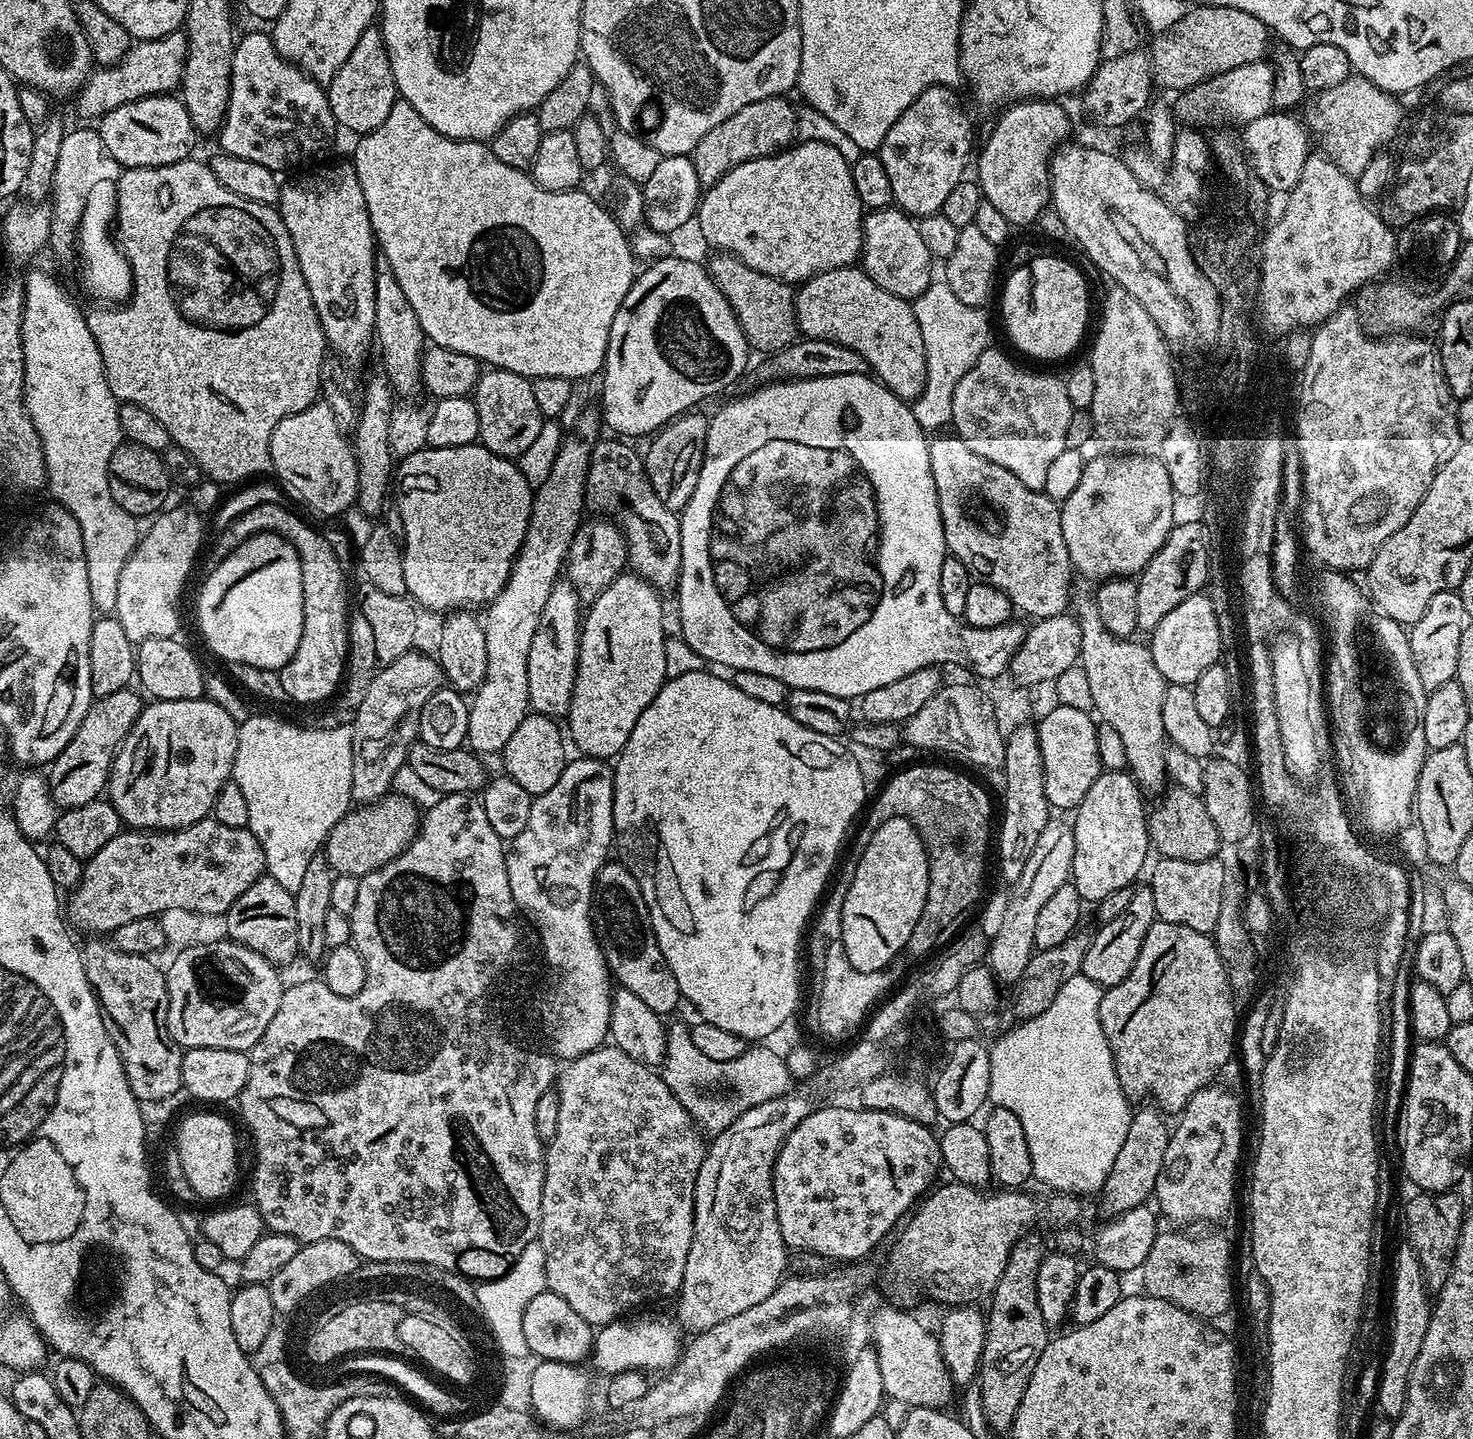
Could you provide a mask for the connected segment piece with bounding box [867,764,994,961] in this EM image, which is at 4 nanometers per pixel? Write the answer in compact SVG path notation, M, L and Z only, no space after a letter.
M916 764L889 778L888 785L877 794L867 814L872 818L872 824L884 820L884 816L906 818L924 839L924 849L928 851L926 906L922 918L918 918L918 926L914 926L914 934L910 934L906 949L906 956L916 956L923 961L925 958L920 952L924 954L928 944L939 949L941 946L936 940L943 945L949 939L960 915L969 911L968 900L981 899L988 839L994 836L992 800L978 781L952 768L943 768L940 764Z

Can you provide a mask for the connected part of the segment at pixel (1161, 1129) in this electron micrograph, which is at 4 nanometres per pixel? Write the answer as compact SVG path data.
M1140 1106L1133 1111L1132 1121L1126 1130L1126 1142L1122 1142L1122 1150L1118 1150L1118 1158L1114 1158L1114 1166L1110 1166L1110 1174L1104 1187L1098 1192L1101 1217L1121 1216L1126 1214L1126 1210L1134 1210L1140 1204L1148 1204L1156 1191L1158 1174L1166 1158L1170 1128L1169 1125L1164 1125L1166 1116L1159 1107L1144 1107L1148 1106Z

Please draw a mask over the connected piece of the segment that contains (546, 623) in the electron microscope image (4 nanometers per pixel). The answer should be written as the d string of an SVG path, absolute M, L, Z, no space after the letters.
M560 578L550 590L550 596L546 598L546 606L542 609L538 630L534 631L534 638L530 644L526 669L531 711L541 712L544 716L553 718L567 717L576 681L581 627L582 601L580 595L567 579Z

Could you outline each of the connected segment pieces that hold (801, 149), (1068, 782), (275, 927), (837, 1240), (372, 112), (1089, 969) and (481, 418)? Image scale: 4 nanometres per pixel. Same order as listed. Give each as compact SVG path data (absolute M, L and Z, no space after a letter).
M806 140L793 143L787 150L781 150L771 156L760 156L757 160L742 162L738 166L734 166L734 170L730 170L730 174L726 174L717 184L711 185L701 195L700 206L696 210L694 220L697 225L700 223L701 234L704 235L706 243L713 244L713 249L731 252L746 266L750 266L770 278L778 278L783 280L785 284L796 286L812 276L822 274L826 270L846 268L859 261L860 253L864 250L865 215L866 209L858 198L858 190L854 190L851 163L834 146L827 145L826 142Z
M1065 704L1049 707L1045 715L1039 717L1044 793L1053 809L1075 810L1082 798L1086 798L1086 790L1090 790L1090 786L1094 786L1094 782L1100 776L1102 769L1098 758L1096 726L1097 721L1089 713L1074 710L1074 706Z
M261 876L225 912L227 937L262 954L272 964L283 966L290 963L300 952L295 901L295 893L286 890L272 876Z
M827 1106L817 1107L801 1124L786 1138L781 1146L780 1153L776 1155L776 1169L772 1175L772 1189L776 1192L776 1213L780 1219L780 1228L785 1234L790 1233L796 1239L800 1248L808 1252L817 1252L828 1260L844 1260L842 1262L860 1262L873 1251L875 1245L882 1239L903 1215L913 1211L914 1205L933 1187L932 1179L936 1171L942 1168L938 1136L931 1127L911 1121L904 1115L894 1112L879 1112L878 1110L860 1108L844 1109Z
M379 27L367 28L362 38L358 38L350 58L342 62L342 70L334 74L332 81L326 85L326 91L330 110L341 129L349 128L355 134L363 134L382 126L386 114L390 114L390 106L394 106L398 98L398 93Z
M1137 887L1130 906L1126 906L1126 910L1122 910L1114 922L1106 922L1097 927L1090 942L1090 950L1086 950L1086 958L1082 958L1082 975L1090 978L1101 990L1118 986L1118 982L1122 982L1122 978L1134 970L1134 962L1138 962L1138 950L1142 950L1142 942L1157 918L1151 887Z
M489 367L481 371L474 399L478 410L479 443L499 456L521 456L533 444L534 438L538 438L538 430L542 430L546 422L546 417L538 410L538 402L534 399L532 380L510 370Z

